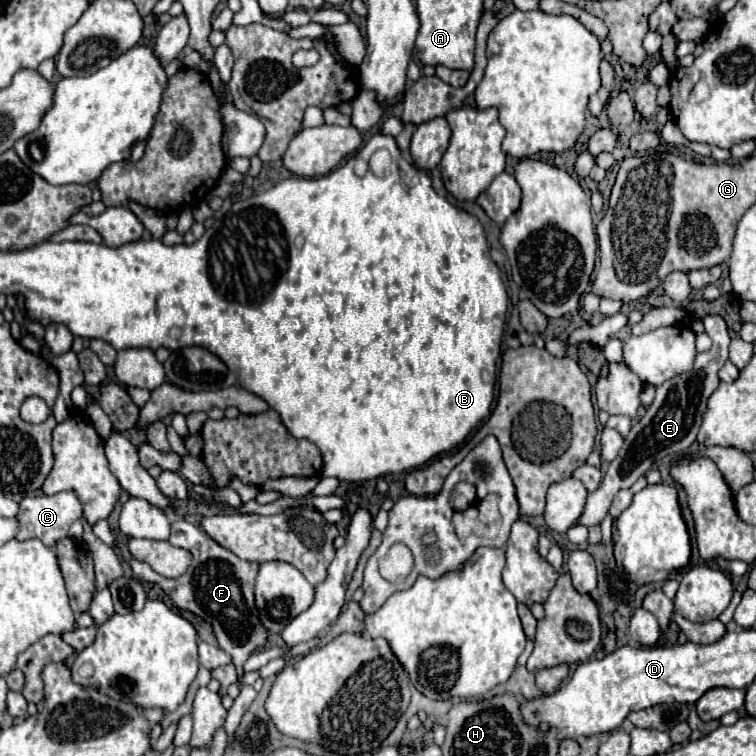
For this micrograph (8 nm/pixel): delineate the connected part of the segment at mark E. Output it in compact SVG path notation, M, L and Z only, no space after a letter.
M707 315L703 319L703 325L705 325L705 333L713 339L711 349L703 351L703 353L697 353L691 371L685 371L685 373L681 373L681 375L677 375L677 377L673 377L673 379L669 379L669 381L665 381L663 385L657 387L657 393L655 393L655 399L653 399L651 407L631 427L617 459L609 465L601 485L597 487L597 491L589 493L585 511L579 517L581 525L587 525L587 527L599 525L605 519L605 515L609 511L609 505L611 505L613 497L617 495L617 491L631 487L641 475L645 475L647 469L651 469L651 465L655 463L657 455L675 457L677 453L685 453L695 443L695 437L697 437L699 427L703 423L703 415L707 411L709 395L721 383L717 371L725 365L727 349L729 349L727 325L719 315Z

